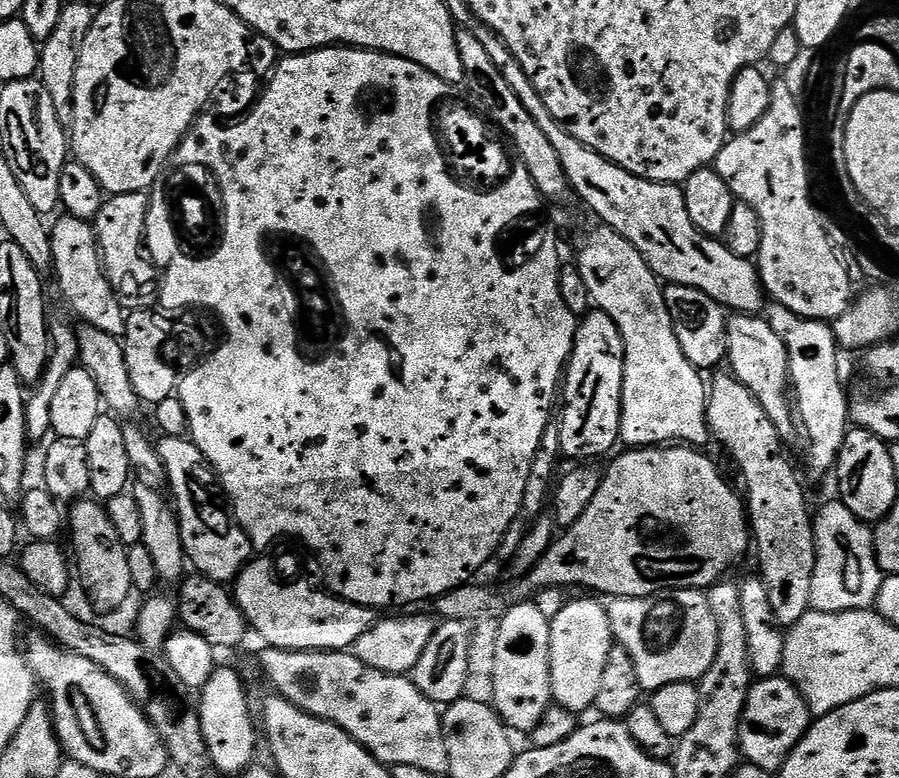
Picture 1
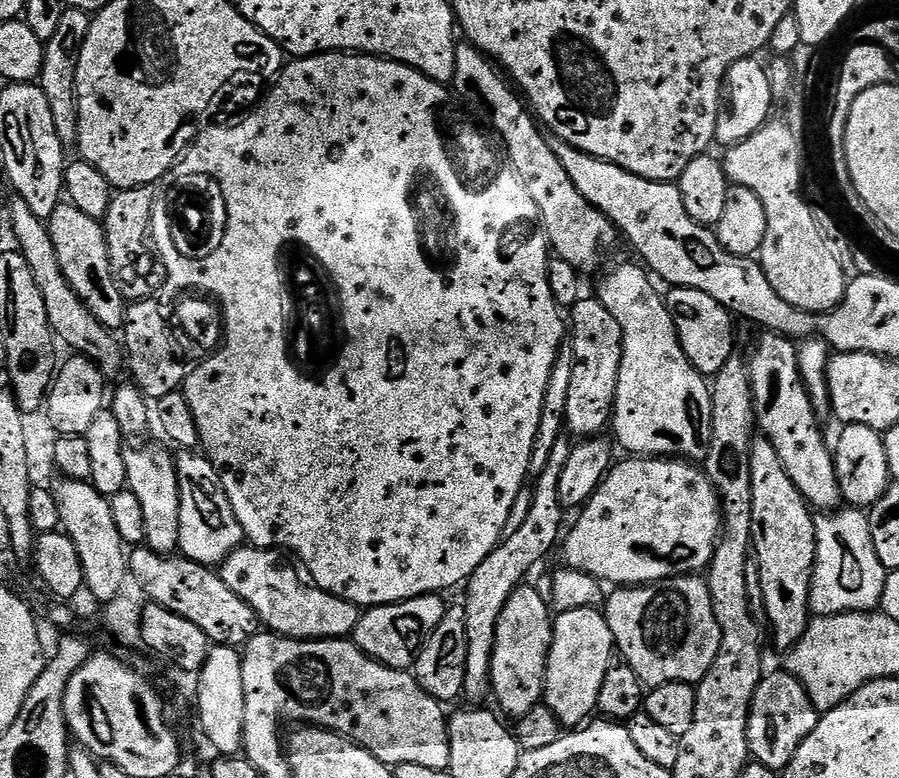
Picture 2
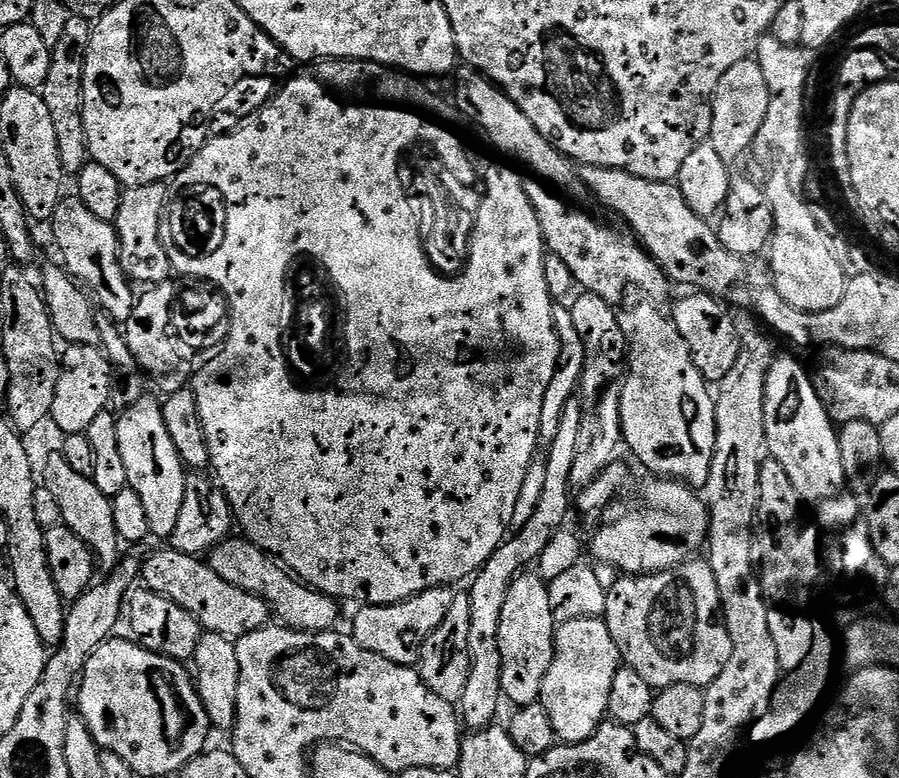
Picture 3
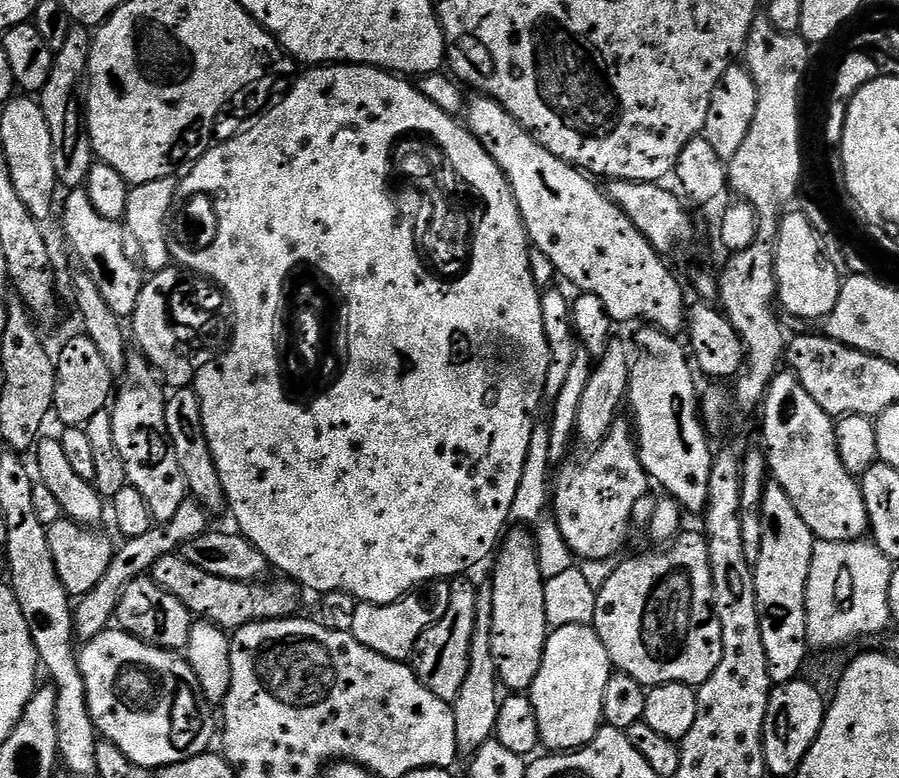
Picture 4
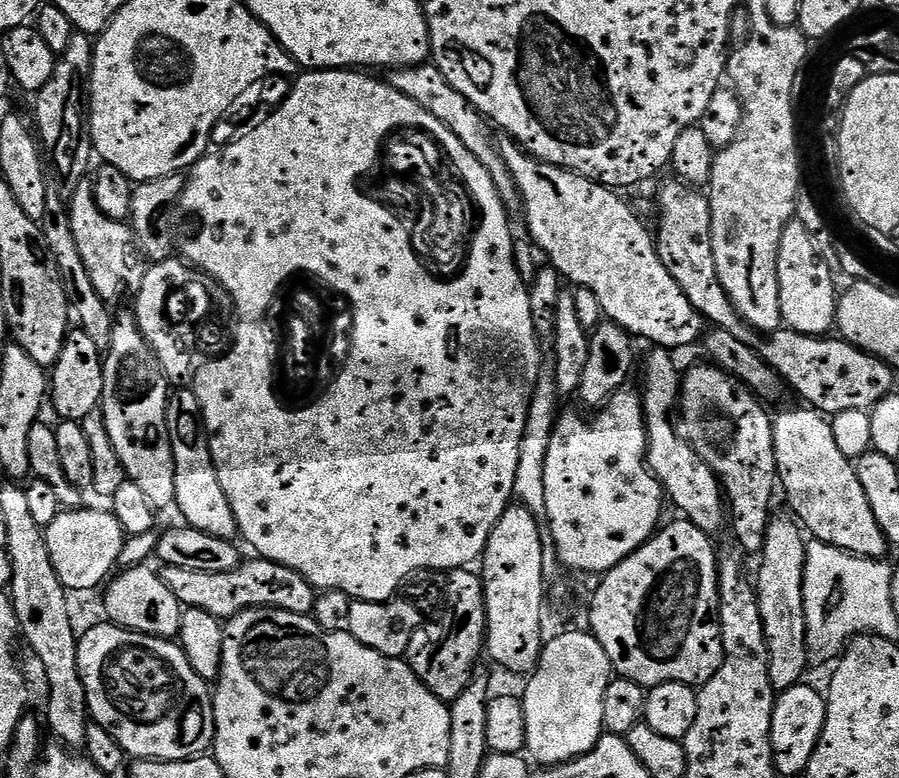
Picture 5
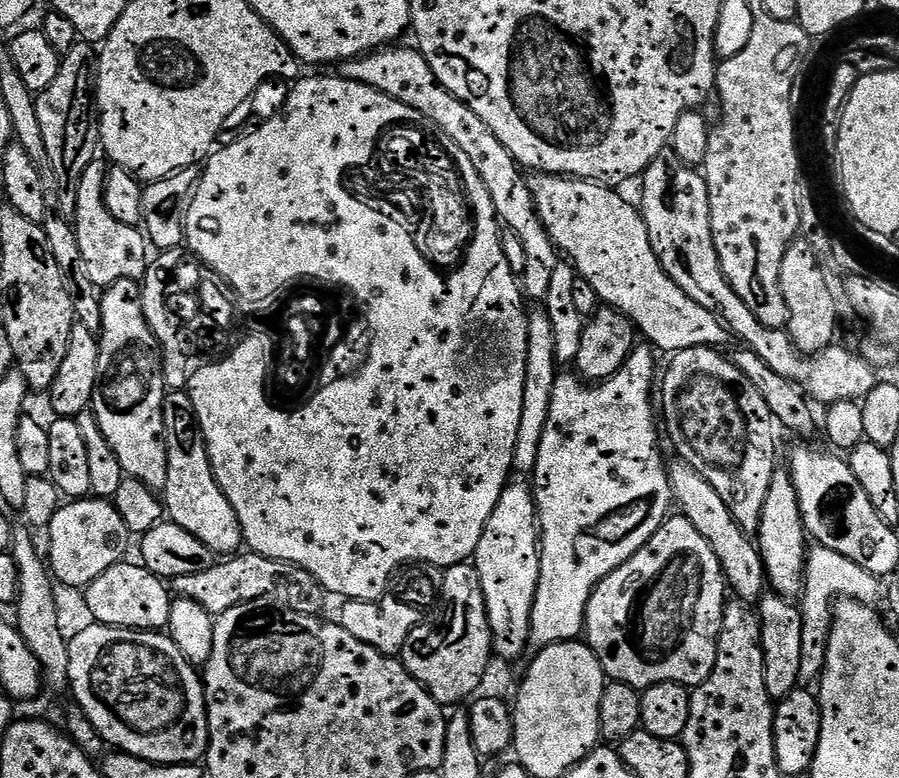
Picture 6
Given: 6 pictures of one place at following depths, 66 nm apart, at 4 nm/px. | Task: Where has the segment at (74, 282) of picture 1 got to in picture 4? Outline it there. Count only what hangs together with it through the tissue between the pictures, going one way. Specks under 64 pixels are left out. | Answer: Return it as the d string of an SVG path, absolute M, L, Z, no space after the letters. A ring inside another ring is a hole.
M81 186L71 189L67 193L68 197L63 197L62 208L64 204L64 236L68 239L70 247L76 251L76 256L80 259L79 267L83 271L88 272L90 278L94 280L98 291L102 294L102 298L106 300L106 304L110 306L114 314L121 318L131 317L138 306L139 294L145 285L145 277L140 277L142 268L135 259L134 261L128 257L128 248L124 245L126 241L126 228L121 221L111 220L110 218L102 218L102 214L98 214L98 210L94 210L94 202L90 202L87 187Z

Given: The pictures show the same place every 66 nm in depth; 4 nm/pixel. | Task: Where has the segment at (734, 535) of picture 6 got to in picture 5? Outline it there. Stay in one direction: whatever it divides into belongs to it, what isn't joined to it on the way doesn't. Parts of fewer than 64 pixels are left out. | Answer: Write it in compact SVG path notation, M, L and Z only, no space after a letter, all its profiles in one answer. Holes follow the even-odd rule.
M652 350L648 356L648 365L644 368L644 419L648 425L648 455L646 463L653 476L660 481L667 499L698 530L716 534L726 524L726 497L720 487L720 481L706 466L691 444L682 435L674 417L680 403L681 369L676 369L672 361L673 353L668 350ZM672 416L673 420L672 421ZM676 423L676 424L675 424ZM677 428L677 429L676 429Z

